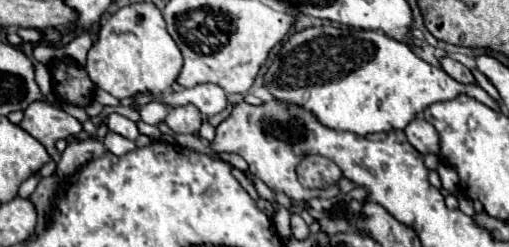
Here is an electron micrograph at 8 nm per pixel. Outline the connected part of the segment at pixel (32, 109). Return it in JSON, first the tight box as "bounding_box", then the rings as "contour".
{"bounding_box":[19,100,83,162],"contour":[[[43,100],[27,106],[27,110],[23,114],[25,116],[19,122],[19,126],[25,132],[29,132],[35,140],[39,140],[55,162],[57,162],[55,142],[83,130],[81,122],[75,120],[73,116],[69,116],[65,110],[61,110],[61,106],[51,106]]]}

